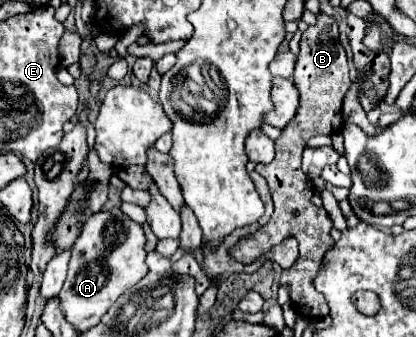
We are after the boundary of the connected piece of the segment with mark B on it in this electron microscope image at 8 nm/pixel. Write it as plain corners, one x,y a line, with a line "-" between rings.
317,16
317,24
309,26
307,32
303,32
301,38
301,52
297,54
295,62
295,74
293,84
299,90
299,112
295,114
295,120
287,124
287,128
281,130
281,136
275,140
277,154
271,164
257,164
255,170
267,180
273,202
275,202
275,214
271,220
257,228
257,232
241,238
233,250
229,252
237,262
253,262
259,258
265,250
269,250
279,240
285,240
287,236
295,236
299,240
299,252
301,256
297,262
283,270
279,278
279,286
289,286
291,302
299,308
301,316
307,320
319,320
329,314
327,302
323,294
319,294
313,288
311,276
315,276
323,254
333,246
333,240
329,236
329,230
333,228
333,222
327,218
323,208
317,208
311,204
313,196
313,184
307,178
307,174
301,170
301,152
307,146
307,140
317,134
333,134
341,130
343,126
343,98
349,90
349,70
347,70
347,58
345,50
339,42
339,30
331,16

